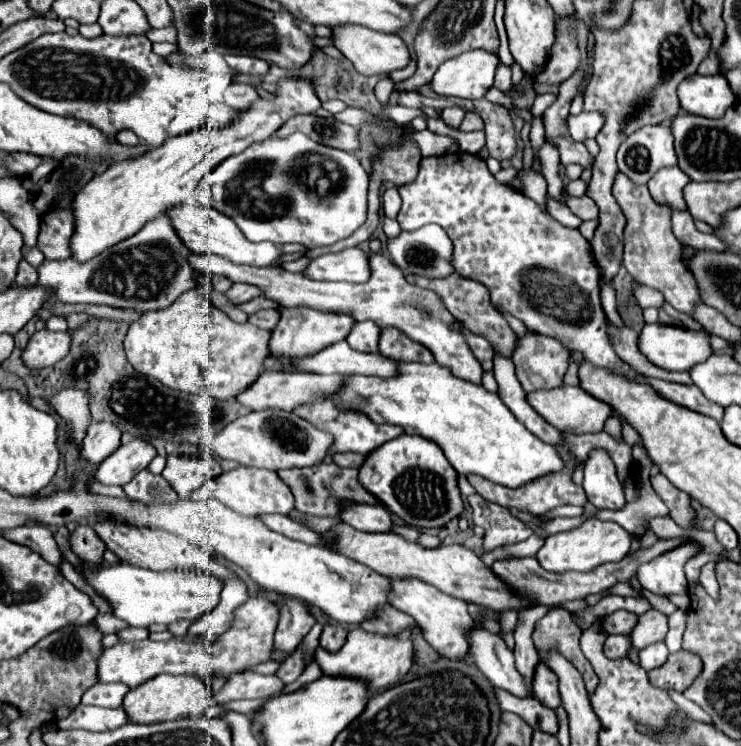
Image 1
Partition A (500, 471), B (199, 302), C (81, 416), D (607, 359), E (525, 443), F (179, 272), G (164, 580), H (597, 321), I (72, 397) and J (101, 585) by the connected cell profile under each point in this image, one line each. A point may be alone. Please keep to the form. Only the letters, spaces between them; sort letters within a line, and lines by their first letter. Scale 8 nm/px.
A E
B
C I
D H
F
G J

